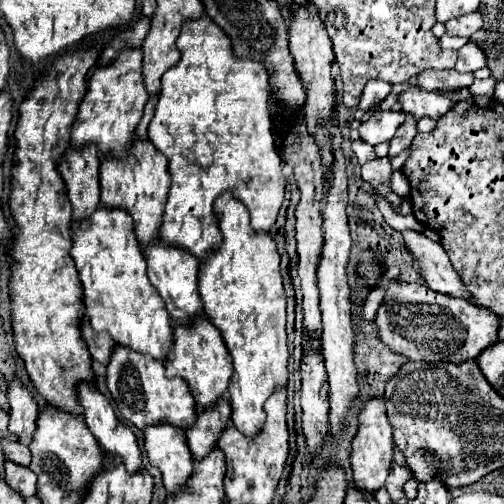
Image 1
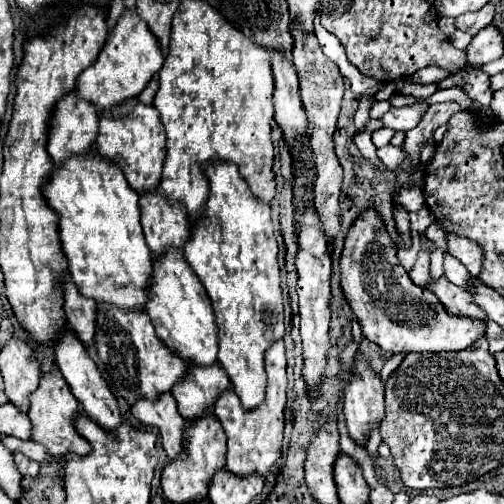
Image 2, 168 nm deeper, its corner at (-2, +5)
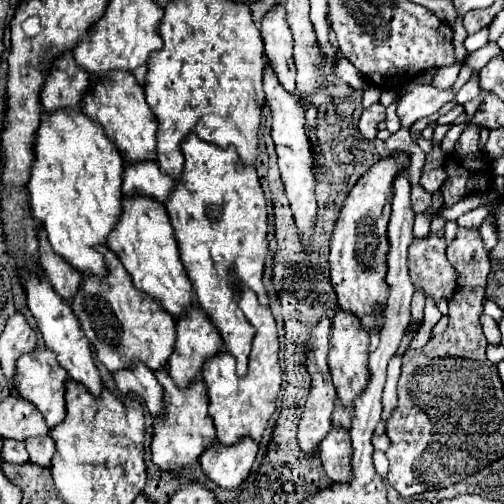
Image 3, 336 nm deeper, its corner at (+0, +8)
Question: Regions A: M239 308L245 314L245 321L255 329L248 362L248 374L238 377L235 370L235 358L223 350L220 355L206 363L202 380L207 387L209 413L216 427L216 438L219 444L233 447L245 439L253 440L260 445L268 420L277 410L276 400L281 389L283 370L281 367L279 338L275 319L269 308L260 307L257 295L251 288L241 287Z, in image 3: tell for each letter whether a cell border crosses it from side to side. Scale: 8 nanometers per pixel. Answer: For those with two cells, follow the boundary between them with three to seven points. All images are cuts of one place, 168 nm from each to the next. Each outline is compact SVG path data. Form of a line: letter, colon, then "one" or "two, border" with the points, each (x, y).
A: one

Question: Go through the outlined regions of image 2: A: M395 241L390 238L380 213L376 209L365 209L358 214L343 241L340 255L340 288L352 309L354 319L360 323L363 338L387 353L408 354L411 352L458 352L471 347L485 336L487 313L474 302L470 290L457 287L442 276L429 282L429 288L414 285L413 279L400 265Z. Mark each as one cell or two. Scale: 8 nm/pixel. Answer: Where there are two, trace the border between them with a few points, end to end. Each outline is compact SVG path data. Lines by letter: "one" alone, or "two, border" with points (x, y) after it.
A: two, border (429, 287), (450, 314), (477, 318), (485, 322)

